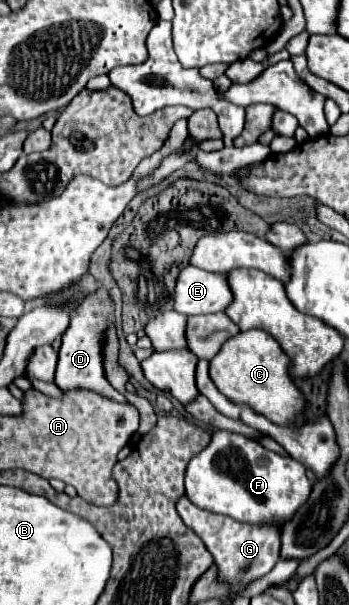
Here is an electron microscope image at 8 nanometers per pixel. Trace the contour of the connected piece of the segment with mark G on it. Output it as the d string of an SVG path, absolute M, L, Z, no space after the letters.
M181 497L177 501L177 513L183 519L187 527L191 527L201 541L205 543L207 551L213 555L217 567L219 567L219 579L227 581L229 585L233 583L249 583L273 569L273 565L279 559L279 547L281 547L281 537L277 535L279 531L273 529L271 525L249 525L249 523L239 523L227 515L217 515L205 509L195 507L187 497Z

